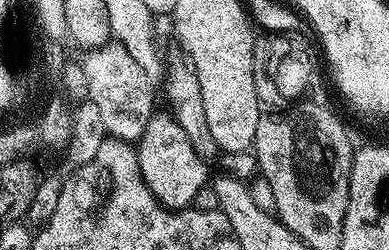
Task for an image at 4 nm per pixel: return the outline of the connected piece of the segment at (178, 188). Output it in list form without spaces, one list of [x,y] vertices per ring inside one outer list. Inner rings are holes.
[[[157,112],[149,119],[135,150],[146,187],[166,209],[189,208],[195,202],[192,200],[199,195],[200,188],[209,184],[209,162],[194,151],[186,132],[167,112]]]

